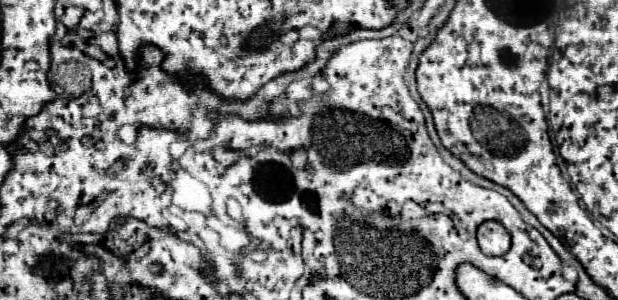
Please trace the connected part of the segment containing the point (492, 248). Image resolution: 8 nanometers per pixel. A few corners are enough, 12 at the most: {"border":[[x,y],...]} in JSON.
{"border":[[498,221],[478,227],[478,245],[486,255],[504,255],[510,235]]}

